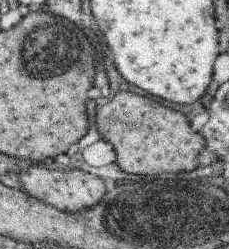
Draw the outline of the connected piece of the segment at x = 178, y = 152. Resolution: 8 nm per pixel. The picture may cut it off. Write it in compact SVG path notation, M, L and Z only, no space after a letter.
M120 91L110 103L102 105L96 113L96 123L100 135L116 147L120 169L130 175L192 171L198 167L198 155L206 147L205 137L190 129L184 113L176 113L176 109L162 105L152 97L132 91Z

